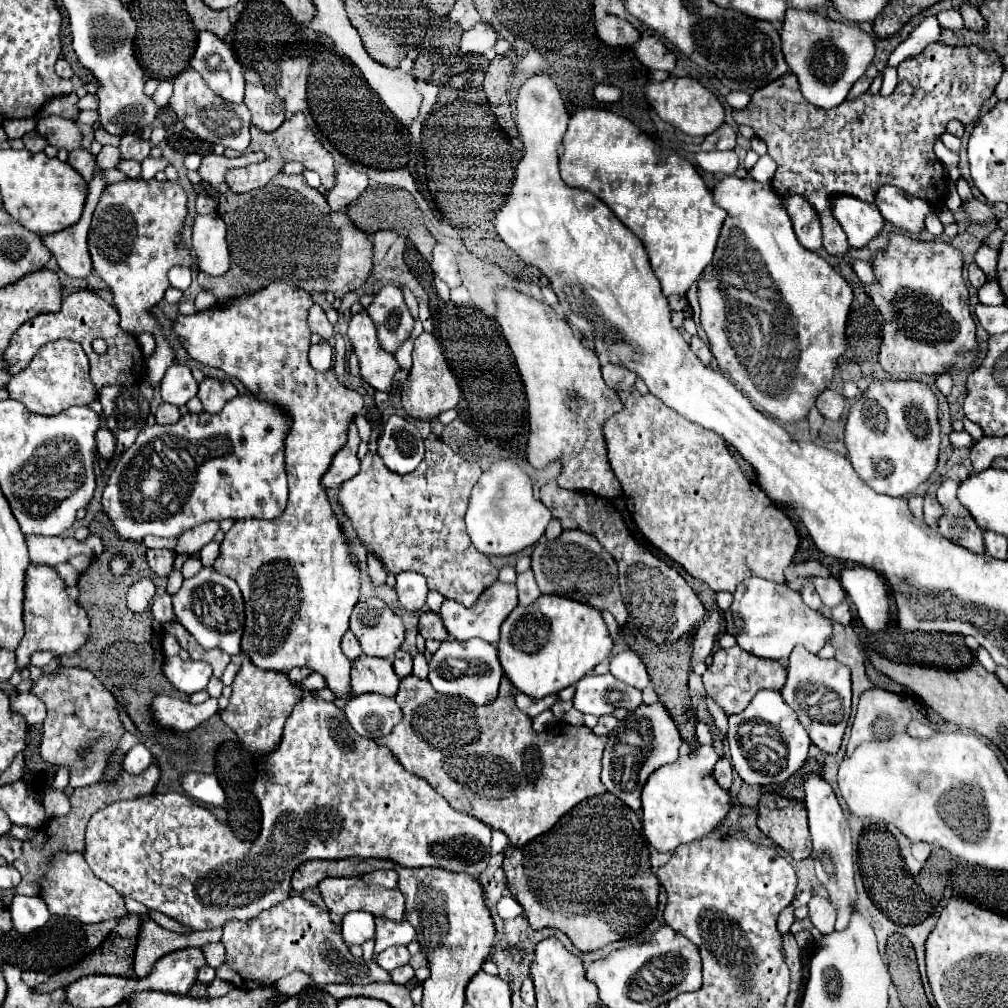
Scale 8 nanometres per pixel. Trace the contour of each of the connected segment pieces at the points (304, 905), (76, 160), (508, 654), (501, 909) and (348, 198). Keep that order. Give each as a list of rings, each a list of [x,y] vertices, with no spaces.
[[[290,896],[280,906],[272,906],[272,910],[260,912],[256,918],[248,922],[226,922],[224,924],[224,936],[222,942],[226,946],[226,962],[216,970],[216,976],[234,984],[236,988],[260,988],[260,986],[272,986],[276,980],[288,976],[294,970],[302,970],[312,976],[316,984],[372,984],[372,982],[390,982],[390,974],[380,968],[374,960],[366,962],[364,958],[354,958],[350,950],[346,948],[340,928],[336,928],[328,916],[326,910],[318,908],[310,900],[302,896]]]
[[[84,148],[72,150],[72,152],[70,152],[68,162],[70,162],[70,166],[72,166],[74,170],[78,170],[78,172],[82,174],[82,178],[84,178],[86,182],[90,182],[90,180],[92,180],[96,162],[94,162],[94,156],[92,156],[88,150],[84,150]]]
[[[540,596],[532,606],[516,606],[502,624],[500,664],[510,682],[532,698],[558,694],[592,672],[612,652],[612,638],[602,614],[562,596]]]
[[[504,896],[504,898],[498,902],[496,910],[498,910],[498,916],[504,918],[504,920],[506,920],[506,918],[522,916],[522,906],[516,902],[514,896]]]
[[[352,166],[336,168],[336,186],[328,192],[326,200],[332,210],[342,210],[350,202],[354,202],[368,188],[368,176]]]

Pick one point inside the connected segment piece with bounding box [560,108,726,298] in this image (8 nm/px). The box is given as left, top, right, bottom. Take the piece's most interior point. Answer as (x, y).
(657, 194)

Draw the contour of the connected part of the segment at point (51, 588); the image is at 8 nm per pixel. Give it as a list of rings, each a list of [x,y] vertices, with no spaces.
[[[30,564],[26,572],[26,598],[24,598],[24,638],[16,650],[18,670],[26,668],[30,654],[36,650],[48,650],[54,656],[74,654],[84,646],[90,634],[90,620],[82,606],[78,606],[68,594],[64,580],[50,566]]]

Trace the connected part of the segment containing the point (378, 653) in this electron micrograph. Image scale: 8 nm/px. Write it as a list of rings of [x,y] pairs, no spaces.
[[[368,598],[356,604],[350,630],[360,640],[364,654],[374,658],[392,658],[404,642],[404,624],[400,616],[380,598]]]

